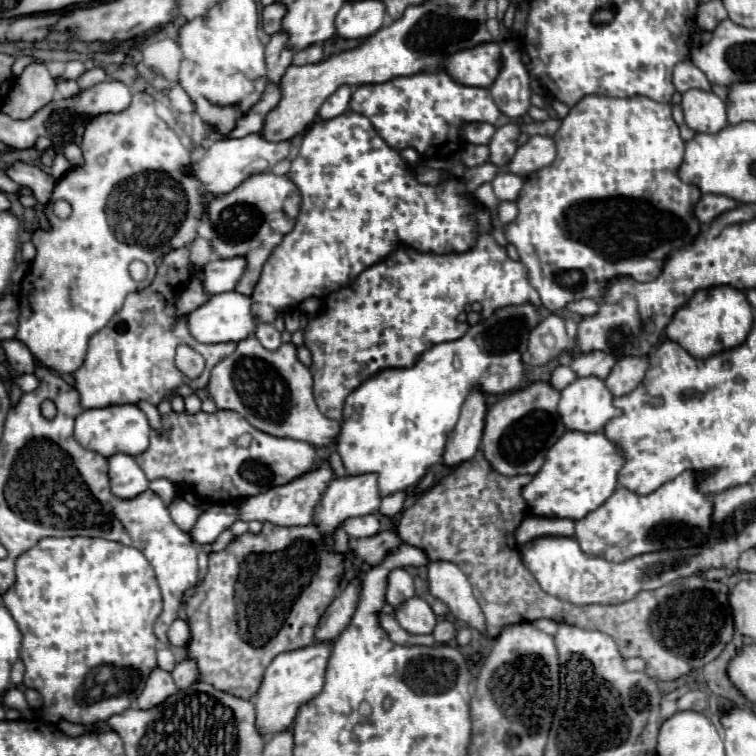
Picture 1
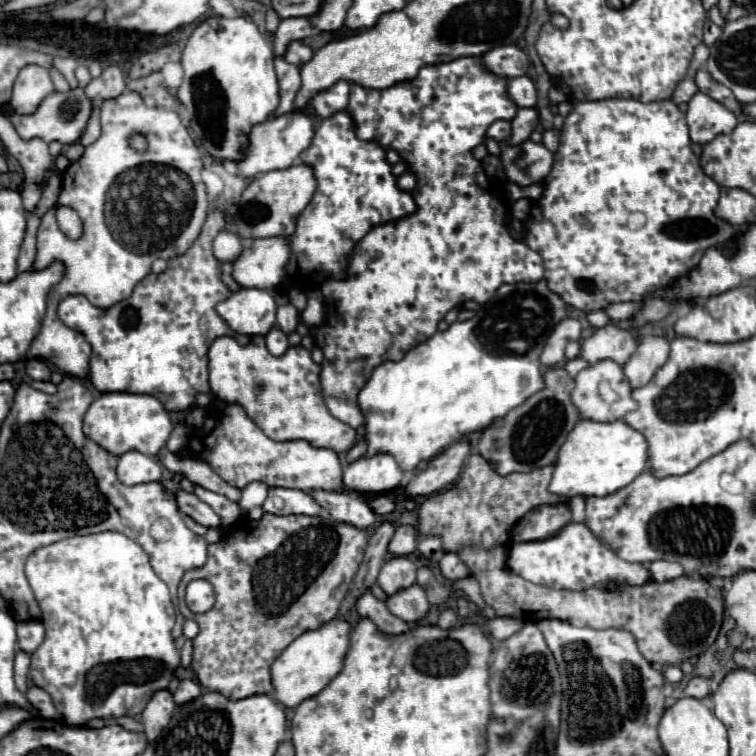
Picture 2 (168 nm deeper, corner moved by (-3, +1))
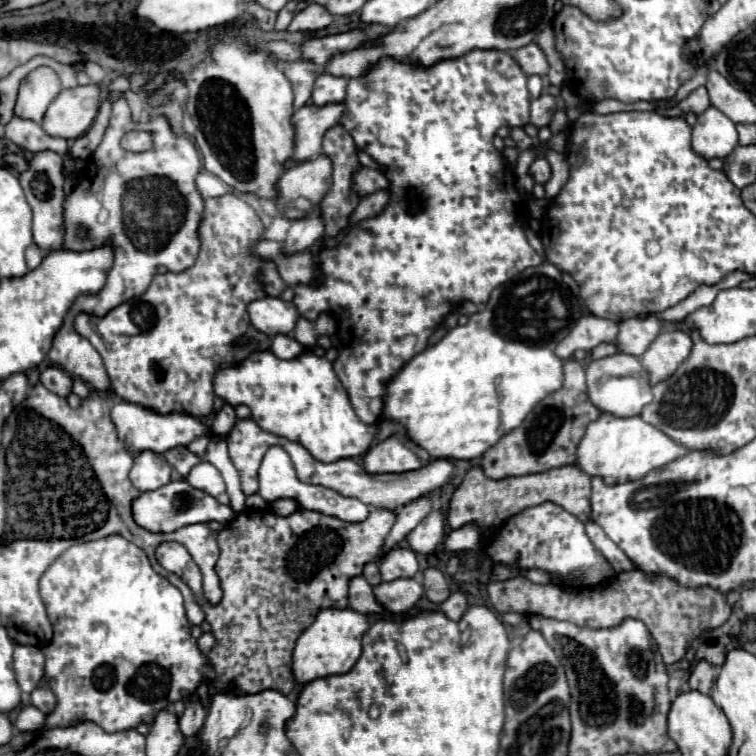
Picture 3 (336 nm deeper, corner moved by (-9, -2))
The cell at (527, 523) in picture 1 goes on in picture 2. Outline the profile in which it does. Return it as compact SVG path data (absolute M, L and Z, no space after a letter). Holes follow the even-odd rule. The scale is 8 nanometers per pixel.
M573 497L569 501L569 507L573 511L573 521L575 523L583 523L585 521L585 501L581 497Z

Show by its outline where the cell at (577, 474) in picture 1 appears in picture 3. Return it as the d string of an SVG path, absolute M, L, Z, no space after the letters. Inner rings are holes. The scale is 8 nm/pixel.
M601 414L599 420L587 426L587 432L579 442L575 466L587 476L599 476L607 486L611 486L641 480L651 470L661 468L683 454L687 454L683 446L675 444L669 436L665 436L655 426L643 422L639 416L617 418L611 414Z

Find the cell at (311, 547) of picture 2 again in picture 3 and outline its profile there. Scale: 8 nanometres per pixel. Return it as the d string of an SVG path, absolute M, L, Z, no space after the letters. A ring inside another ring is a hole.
M243 510L217 534L221 556L215 572L223 588L223 600L217 606L205 602L201 594L201 572L191 554L177 542L163 542L155 552L159 564L187 582L215 636L215 646L205 654L215 668L215 678L209 680L209 684L219 692L243 692L243 696L263 690L277 690L285 696L293 692L295 680L291 674L291 654L297 638L313 622L319 610L349 606L349 580L361 576L363 566L381 556L383 540L393 522L395 514L389 510L373 510L367 520L357 524L311 510L299 510L293 516L277 516L269 510Z

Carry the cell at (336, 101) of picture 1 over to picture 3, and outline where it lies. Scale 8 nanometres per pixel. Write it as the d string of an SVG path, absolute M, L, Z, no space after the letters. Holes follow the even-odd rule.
M321 74L313 88L313 104L341 104L345 100L347 78L337 78L331 74Z

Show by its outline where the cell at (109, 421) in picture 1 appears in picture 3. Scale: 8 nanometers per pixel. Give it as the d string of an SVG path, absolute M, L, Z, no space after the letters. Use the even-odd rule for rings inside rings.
M125 400L117 402L111 408L111 420L113 420L115 428L117 428L119 440L123 440L123 444L131 452L131 456L137 456L139 452L145 452L145 450L163 454L163 452L167 452L167 450L171 450L175 446L189 444L197 436L209 434L209 428L203 422L195 420L193 416L189 416L189 414L179 414L179 412L159 414L155 410L149 410L145 406L139 406L139 404L133 404L133 402L125 402Z

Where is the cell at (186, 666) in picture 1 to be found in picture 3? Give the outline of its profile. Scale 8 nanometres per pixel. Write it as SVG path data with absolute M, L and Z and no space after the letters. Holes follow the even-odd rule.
M191 700L185 704L185 712L183 716L179 718L179 728L185 736L193 736L201 730L203 726L203 720L205 720L205 714L207 710L203 708L203 704L199 700Z

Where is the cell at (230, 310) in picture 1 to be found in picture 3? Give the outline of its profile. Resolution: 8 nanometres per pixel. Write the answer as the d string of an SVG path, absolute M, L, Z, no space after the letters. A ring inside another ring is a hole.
M271 296L253 300L251 304L247 304L247 312L249 312L251 324L255 326L255 330L267 336L291 334L299 318L299 312L293 306L293 302L283 302Z

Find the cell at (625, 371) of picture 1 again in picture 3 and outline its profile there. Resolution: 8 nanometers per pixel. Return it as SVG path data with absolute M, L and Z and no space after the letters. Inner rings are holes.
M661 332L647 352L641 356L643 370L649 374L651 384L659 384L667 380L677 366L689 356L691 352L691 338L689 334L677 332Z

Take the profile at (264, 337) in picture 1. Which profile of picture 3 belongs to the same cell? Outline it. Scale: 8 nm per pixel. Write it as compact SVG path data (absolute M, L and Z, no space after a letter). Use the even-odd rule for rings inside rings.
M279 334L279 336L273 338L271 352L273 352L277 358L291 360L291 358L295 358L295 356L299 356L299 354L303 352L303 346L301 346L291 334Z

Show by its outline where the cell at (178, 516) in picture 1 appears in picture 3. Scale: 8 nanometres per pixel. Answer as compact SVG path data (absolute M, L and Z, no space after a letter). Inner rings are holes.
M201 462L197 466L193 466L193 470L189 472L187 476L187 482L193 486L193 488L199 488L207 494L211 494L215 500L219 500L221 504L229 506L229 496L225 494L225 484L223 484L223 478L219 474L219 470L209 464L209 462Z

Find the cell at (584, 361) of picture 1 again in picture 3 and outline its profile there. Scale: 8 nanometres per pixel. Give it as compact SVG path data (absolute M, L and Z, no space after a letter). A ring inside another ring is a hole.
M653 314L619 322L619 336L615 338L617 352L641 356L647 350L647 346L655 340L659 330L661 330L661 322Z

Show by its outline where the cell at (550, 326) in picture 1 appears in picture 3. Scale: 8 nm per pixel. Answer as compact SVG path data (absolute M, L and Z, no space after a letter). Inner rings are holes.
M581 316L571 332L557 344L555 354L561 360L569 360L575 350L591 352L601 342L613 342L617 336L617 322L597 318L597 316Z

